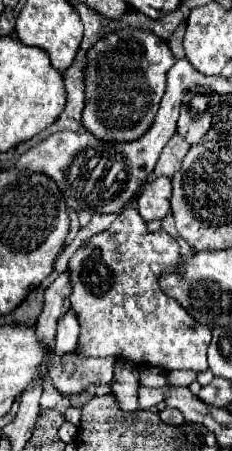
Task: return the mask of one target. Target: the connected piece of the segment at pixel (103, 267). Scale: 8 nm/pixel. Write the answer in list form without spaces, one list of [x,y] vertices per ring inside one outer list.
[[[136,208],[122,210],[110,228],[94,238],[90,238],[68,262],[68,272],[72,272],[72,296],[70,304],[82,328],[78,338],[78,356],[112,356],[116,360],[126,360],[134,366],[156,366],[166,372],[170,370],[194,370],[206,372],[208,360],[206,350],[212,340],[212,332],[192,320],[192,316],[180,308],[176,300],[166,296],[158,280],[162,274],[174,272],[180,264],[180,246],[178,242],[160,232],[148,232],[146,222],[140,218]]]

